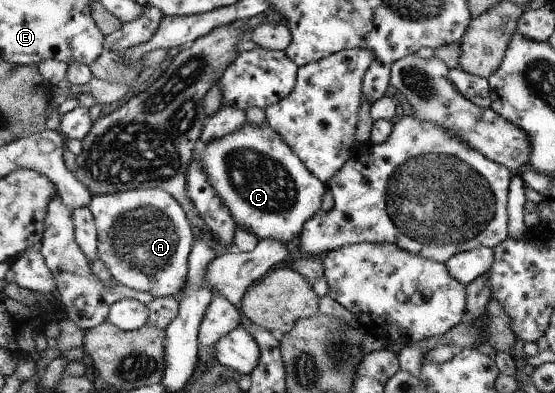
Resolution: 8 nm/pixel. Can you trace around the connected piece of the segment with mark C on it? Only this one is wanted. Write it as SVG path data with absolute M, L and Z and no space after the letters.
M246 121L235 131L207 142L198 155L198 162L215 193L218 193L222 202L227 205L236 221L236 227L254 233L259 242L275 240L289 244L289 241L295 241L295 237L304 229L303 225L307 225L315 213L319 212L323 195L327 191L321 179L311 171L293 148L289 147L280 132L269 127L266 121L256 126Z

